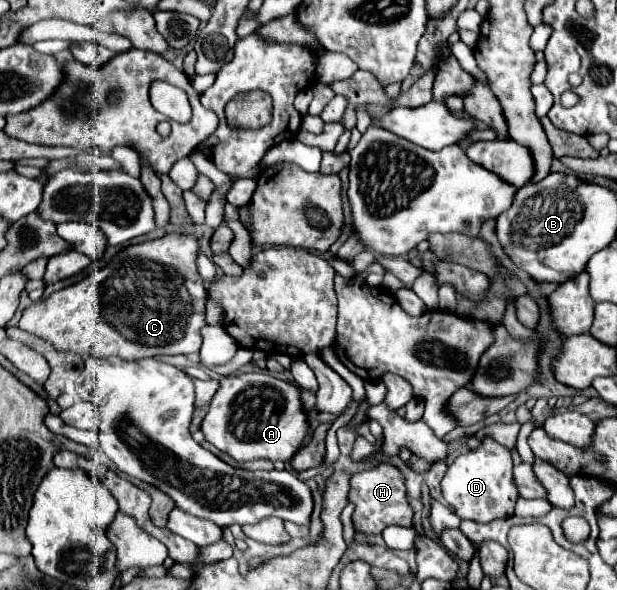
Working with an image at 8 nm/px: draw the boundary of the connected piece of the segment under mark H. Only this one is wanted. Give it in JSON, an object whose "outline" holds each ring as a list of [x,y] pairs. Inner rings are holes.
{"outline":[[[378,464],[372,470],[354,474],[350,479],[349,500],[355,505],[352,524],[356,533],[380,534],[386,526],[412,526],[412,508],[406,500],[402,474],[392,464]]]}

